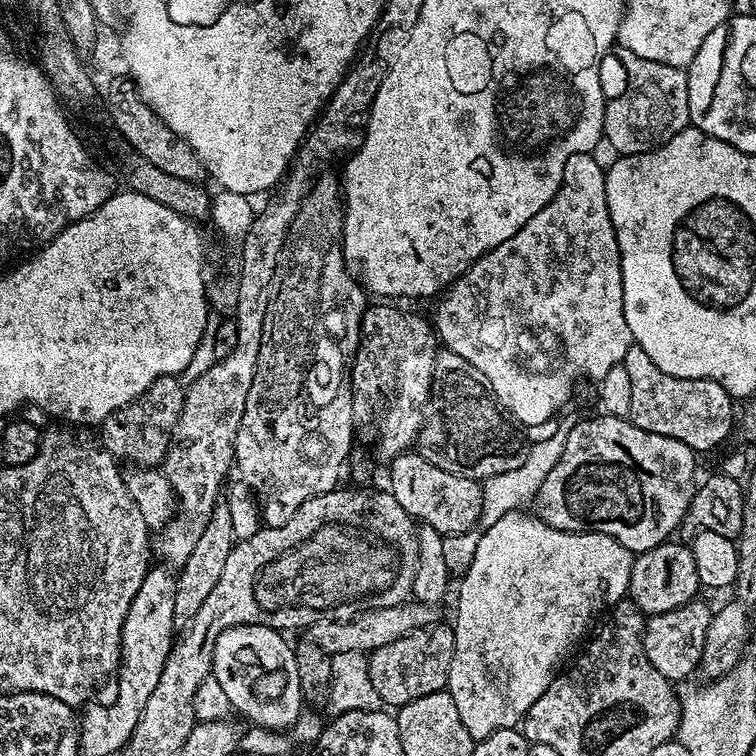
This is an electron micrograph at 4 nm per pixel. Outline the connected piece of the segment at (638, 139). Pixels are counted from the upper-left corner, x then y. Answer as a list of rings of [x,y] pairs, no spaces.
[[[617,47],[614,56],[620,59],[624,67],[624,76],[628,81],[624,89],[616,97],[609,99],[604,105],[604,139],[609,140],[622,156],[633,156],[639,152],[650,152],[659,148],[674,134],[690,124],[690,90],[688,89],[688,74],[683,68],[666,66],[662,62],[650,62],[646,58],[638,58],[638,54],[630,54],[630,50]]]

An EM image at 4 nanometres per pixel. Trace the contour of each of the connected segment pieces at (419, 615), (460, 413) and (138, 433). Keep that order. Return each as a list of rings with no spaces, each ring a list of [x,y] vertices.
[[[405,602],[398,606],[375,608],[369,612],[360,612],[351,620],[324,620],[311,629],[310,639],[327,652],[330,657],[351,651],[371,654],[389,642],[398,642],[398,638],[406,638],[419,628],[428,628],[431,624],[441,623],[441,609],[431,604]]]
[[[447,350],[436,353],[436,365],[432,375],[432,394],[430,403],[424,409],[424,424],[420,427],[418,437],[418,452],[442,470],[450,474],[460,475],[464,479],[483,482],[489,480],[494,474],[506,474],[506,470],[514,470],[522,466],[524,455],[528,453],[529,445],[524,444],[521,429],[502,411],[497,399],[492,395],[492,387],[475,366],[470,366],[464,358]]]
[[[163,376],[154,381],[134,402],[114,410],[104,419],[102,443],[104,449],[117,461],[138,468],[156,468],[163,465],[164,456],[172,444],[172,431],[184,405],[185,385],[175,376]]]

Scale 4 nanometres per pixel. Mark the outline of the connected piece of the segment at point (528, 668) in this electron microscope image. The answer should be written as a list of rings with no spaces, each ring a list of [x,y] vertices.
[[[524,510],[508,512],[502,518],[498,518],[498,522],[489,524],[483,529],[484,533],[481,534],[480,541],[477,544],[475,541],[474,547],[471,549],[468,568],[462,574],[461,580],[464,581],[460,584],[460,597],[456,600],[454,658],[450,662],[450,678],[446,690],[454,698],[454,706],[458,706],[458,714],[462,717],[466,730],[470,730],[472,739],[475,741],[484,740],[490,734],[494,734],[503,728],[517,727],[523,721],[524,715],[530,710],[530,706],[534,706],[534,702],[543,694],[546,686],[550,686],[550,682],[565,667],[569,657],[577,651],[578,645],[585,639],[584,631],[591,626],[592,619],[604,607],[605,611],[609,606],[625,599],[630,586],[630,570],[632,569],[634,553],[626,550],[626,546],[622,546],[614,538],[610,538],[601,532],[558,530],[549,526],[546,522],[542,522],[535,515],[529,514],[527,516],[526,513],[527,511]]]

